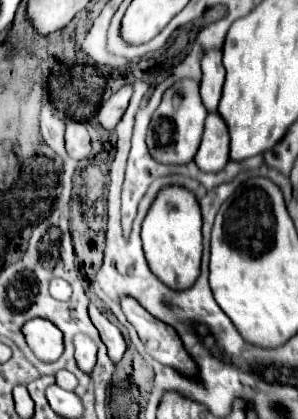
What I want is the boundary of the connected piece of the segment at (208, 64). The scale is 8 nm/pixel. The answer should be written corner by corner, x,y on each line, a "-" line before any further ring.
208,52
202,58
202,82
200,82
200,96
202,104
208,112
218,110
220,94
224,86
224,66
222,66
222,52

